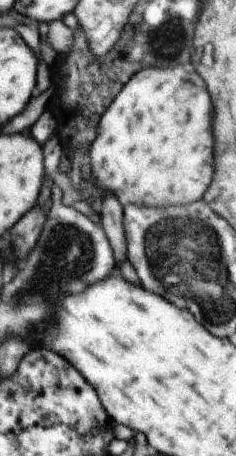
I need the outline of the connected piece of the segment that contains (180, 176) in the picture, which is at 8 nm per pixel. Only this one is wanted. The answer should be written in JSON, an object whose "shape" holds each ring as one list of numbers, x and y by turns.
{"shape":[[147,67,129,78,129,87,117,95,117,103,101,119,101,135,96,135,88,151,95,186,115,195,119,205,145,207,183,206,199,200,213,175,213,107,207,85,189,67]]}

